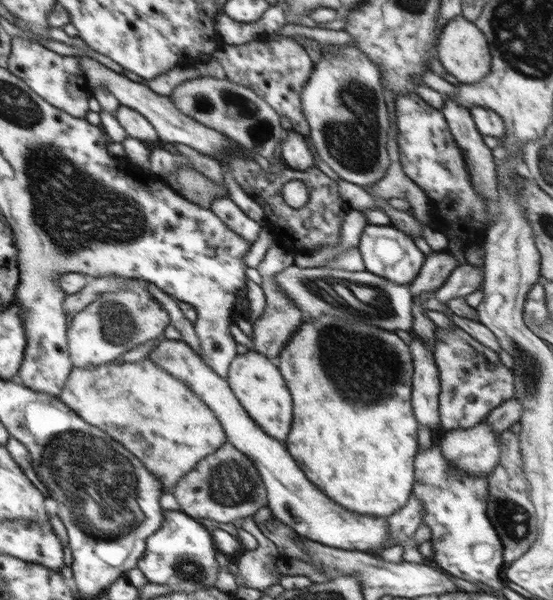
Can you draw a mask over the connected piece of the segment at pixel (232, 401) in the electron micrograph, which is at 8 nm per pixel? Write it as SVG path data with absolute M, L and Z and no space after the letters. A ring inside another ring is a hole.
M164 338L149 354L156 365L162 367L168 375L182 381L190 391L198 394L222 424L227 441L247 458L250 458L262 476L266 486L268 503L276 520L292 528L300 536L311 539L328 547L343 550L371 551L389 543L391 533L386 518L374 518L354 513L327 495L324 495L298 467L287 450L284 442L269 435L248 415L242 404L228 386L226 379L219 377L211 367L204 363L202 357L182 340Z

